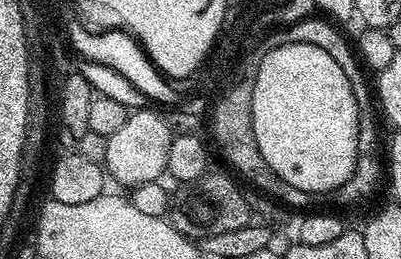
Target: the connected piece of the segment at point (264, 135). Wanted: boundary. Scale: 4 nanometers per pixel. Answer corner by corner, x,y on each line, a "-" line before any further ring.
281,43
279,47
270,47
265,52
260,65
253,72
252,82
252,109
250,116
252,117
252,129
256,137
256,145
260,145
260,153
264,153
264,161
268,161
268,165
276,174
284,181
288,181
288,185
292,185
296,189
307,193
315,193
314,191
330,191
337,192
339,187
343,187
350,175
354,171
354,166
358,160
358,106
356,105
356,97
352,93
352,85
348,81
348,77
344,73
344,69
340,69
340,65
336,65
336,61
332,61
332,57
324,49
320,49
315,43

